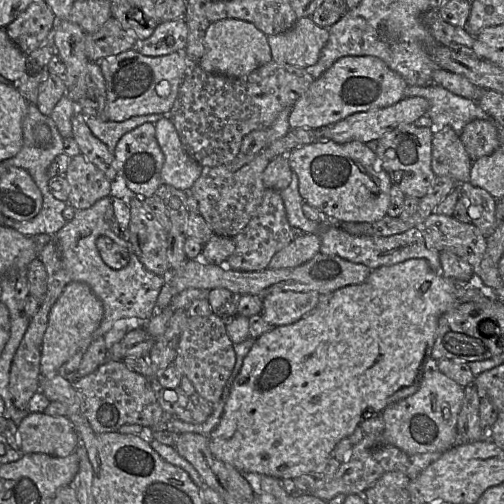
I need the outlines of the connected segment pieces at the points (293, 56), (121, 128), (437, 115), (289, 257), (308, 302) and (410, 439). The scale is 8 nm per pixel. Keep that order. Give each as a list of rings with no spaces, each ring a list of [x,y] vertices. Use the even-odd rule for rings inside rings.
[[[309,17],[297,20],[296,24],[284,33],[267,36],[273,61],[304,69],[314,66],[318,62],[328,38],[328,29],[316,25]]]
[[[169,112],[162,114],[150,114],[143,116],[134,116],[127,120],[114,122],[114,121],[101,121],[93,116],[85,116],[86,123],[91,129],[94,136],[100,139],[107,145],[111,153],[114,152],[117,143],[121,137],[144,123],[155,124],[161,118],[167,117],[169,119]]]
[[[437,84],[407,86],[404,98],[418,96],[429,101],[426,115],[433,122],[431,129],[434,133],[448,126],[460,135],[469,122],[491,119],[475,101],[455,95]]]
[[[304,233],[278,251],[272,257],[267,269],[277,270],[298,267],[320,253],[320,244],[321,240],[318,234]]]
[[[281,291],[262,299],[261,316],[273,327],[293,324],[312,311],[318,304],[320,294],[315,291]]]
[[[438,369],[427,370],[418,390],[382,411],[382,435],[391,445],[409,454],[445,452],[453,447],[457,437],[457,421],[464,399],[464,387]]]

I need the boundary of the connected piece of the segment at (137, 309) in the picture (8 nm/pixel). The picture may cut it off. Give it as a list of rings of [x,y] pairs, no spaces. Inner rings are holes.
[[[111,196],[98,200],[88,209],[76,209],[72,220],[53,236],[53,240],[61,252],[61,264],[70,277],[70,282],[78,281],[86,283],[95,295],[101,300],[104,308],[103,318],[92,336],[87,338],[81,348],[59,369],[58,374],[66,376],[76,372],[82,360],[82,356],[93,339],[104,336],[120,319],[130,320],[131,328],[146,329],[146,323],[156,312],[156,301],[165,279],[147,270],[131,250],[128,241],[117,236],[107,219],[107,210],[112,208]],[[100,236],[107,236],[124,249],[128,249],[129,262],[126,267],[115,270],[105,264],[96,247],[96,240]]]

